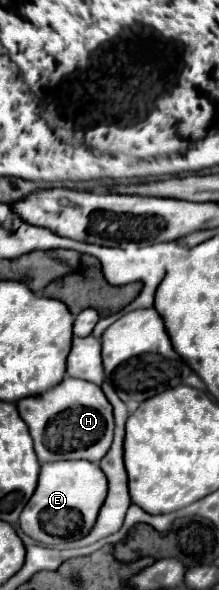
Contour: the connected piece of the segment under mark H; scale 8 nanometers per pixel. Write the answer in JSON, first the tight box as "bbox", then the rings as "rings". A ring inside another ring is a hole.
{"bbox":[16,376,114,464],"rings":[[[66,376],[60,384],[38,396],[28,396],[16,402],[22,420],[30,428],[34,440],[34,452],[40,462],[54,460],[88,460],[98,464],[110,444],[114,432],[112,406],[106,400],[100,386]]]}

